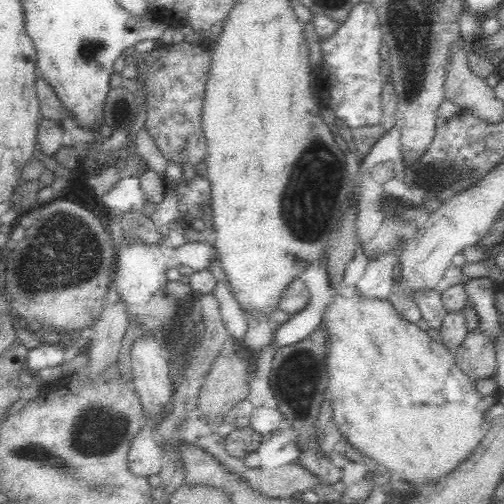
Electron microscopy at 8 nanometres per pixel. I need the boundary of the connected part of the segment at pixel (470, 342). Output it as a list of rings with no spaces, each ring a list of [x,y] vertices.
[[[480,329],[472,332],[468,332],[466,338],[462,341],[462,344],[458,347],[458,350],[454,353],[454,358],[456,359],[456,365],[468,376],[474,374],[478,379],[492,378],[497,371],[495,363],[496,347],[492,343],[492,339]]]

